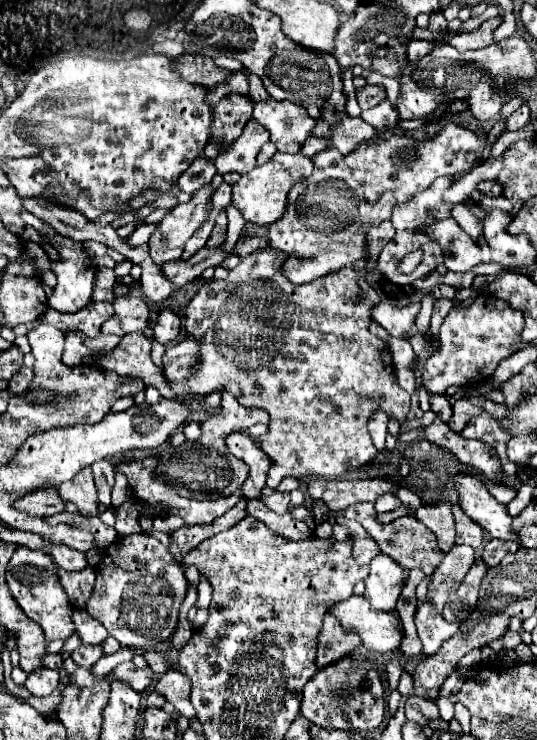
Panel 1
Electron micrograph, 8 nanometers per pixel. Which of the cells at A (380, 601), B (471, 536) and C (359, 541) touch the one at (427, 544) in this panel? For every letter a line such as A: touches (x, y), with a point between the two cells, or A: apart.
A: touches (395, 561)
B: apart
C: touches (365, 531)

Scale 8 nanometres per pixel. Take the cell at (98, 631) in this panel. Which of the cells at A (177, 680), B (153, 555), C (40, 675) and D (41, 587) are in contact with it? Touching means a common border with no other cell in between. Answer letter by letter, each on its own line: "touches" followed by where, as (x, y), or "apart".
A: apart
B: touches (98, 621)
C: apart
D: touches (73, 621)

